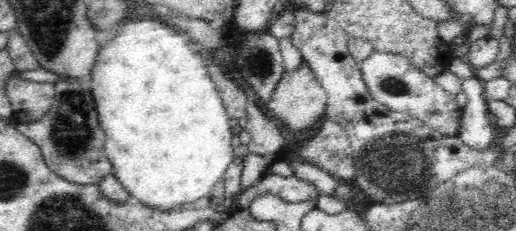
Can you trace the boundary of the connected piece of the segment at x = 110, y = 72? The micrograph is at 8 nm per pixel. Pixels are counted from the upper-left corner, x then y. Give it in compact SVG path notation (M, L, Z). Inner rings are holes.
M159 18L129 20L127 24L123 20L115 28L119 30L113 30L113 38L103 40L89 76L99 124L107 136L105 154L113 164L113 174L133 200L157 212L171 212L183 204L209 198L215 184L225 178L225 170L235 160L231 146L235 130L231 128L211 72L207 72L203 58L197 56L199 52L191 48L191 40L183 40L183 34L161 24Z

